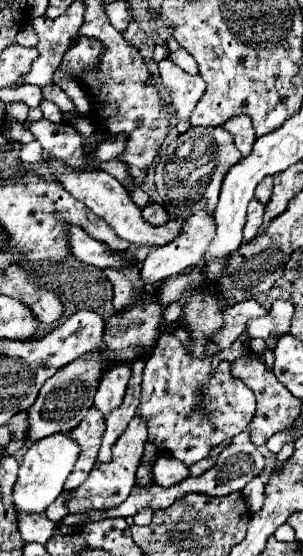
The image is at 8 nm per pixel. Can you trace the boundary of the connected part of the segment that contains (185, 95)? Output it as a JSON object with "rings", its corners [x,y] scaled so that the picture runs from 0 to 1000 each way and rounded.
{"rings":[[[558,104],[525,112],[525,129],[538,155],[564,165],[564,194],[578,198],[578,209],[604,219],[624,216],[650,191],[650,180],[663,180],[663,173],[677,169],[677,147],[657,133],[630,137],[604,129]]]}

